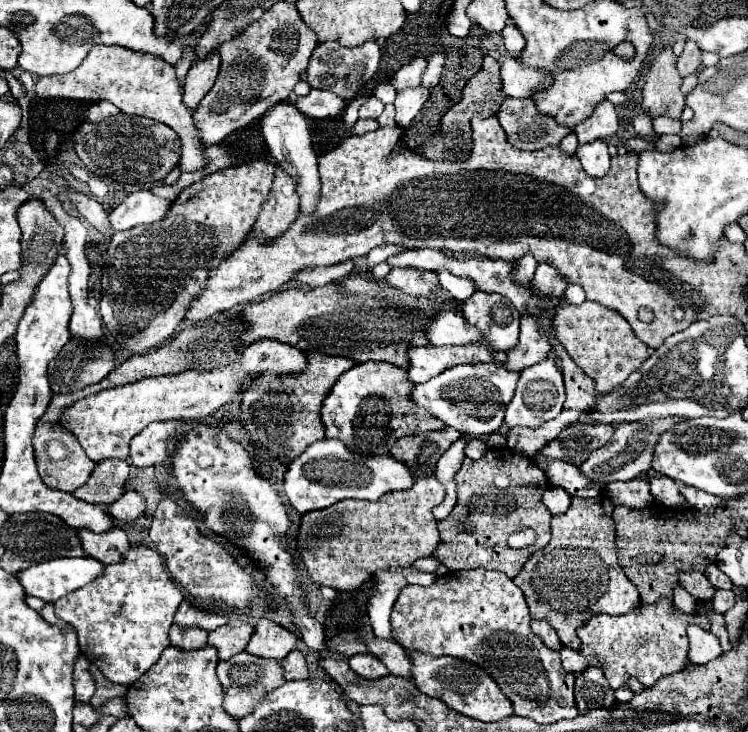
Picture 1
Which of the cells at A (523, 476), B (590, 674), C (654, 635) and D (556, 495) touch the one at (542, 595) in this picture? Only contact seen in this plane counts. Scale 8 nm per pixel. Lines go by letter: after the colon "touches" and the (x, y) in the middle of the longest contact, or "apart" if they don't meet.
A: touches (538, 549)
B: apart
C: touches (601, 613)
D: touches (566, 511)

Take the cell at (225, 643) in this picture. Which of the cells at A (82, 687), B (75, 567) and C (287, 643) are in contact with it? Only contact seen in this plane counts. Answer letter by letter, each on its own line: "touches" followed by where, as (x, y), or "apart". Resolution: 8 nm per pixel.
A: apart
B: apart
C: touches (249, 638)

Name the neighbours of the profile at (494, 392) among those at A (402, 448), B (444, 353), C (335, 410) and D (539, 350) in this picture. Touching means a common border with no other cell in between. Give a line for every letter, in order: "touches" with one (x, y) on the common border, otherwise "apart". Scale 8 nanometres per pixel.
A: touches (455, 429)
B: touches (454, 365)
C: touches (425, 408)
D: touches (509, 368)

